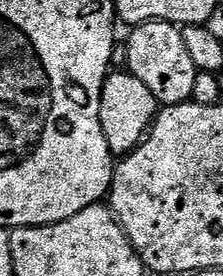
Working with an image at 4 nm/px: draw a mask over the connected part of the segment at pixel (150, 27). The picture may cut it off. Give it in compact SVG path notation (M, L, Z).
M143 22L130 33L126 69L137 76L137 80L141 80L149 92L153 92L156 103L180 106L182 102L192 101L191 93L197 71L193 56L189 56L189 48L185 48L182 29L169 22Z

